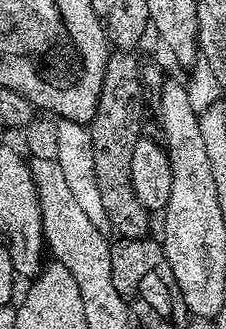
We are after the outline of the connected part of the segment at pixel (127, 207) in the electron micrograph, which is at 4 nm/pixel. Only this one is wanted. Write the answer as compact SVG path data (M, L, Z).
M115 50L113 54L109 56L106 60L106 72L104 73L104 83L100 89L100 99L96 105L96 113L94 114L94 119L90 124L88 124L88 130L90 136L92 137L92 149L94 150L94 180L96 181L96 186L100 189L100 198L104 201L104 213L108 213L108 221L110 222L110 227L113 230L118 230L117 233L121 238L124 239L140 239L147 234L146 231L150 227L151 216L148 214L146 208L140 205L140 201L134 196L134 190L132 189L132 181L130 180L130 158L132 157L132 149L136 149L139 138L141 136L140 123L144 116L143 105L141 101L141 87L140 87L140 73L138 72L138 67L140 64L139 57L136 57L134 51L119 51Z

